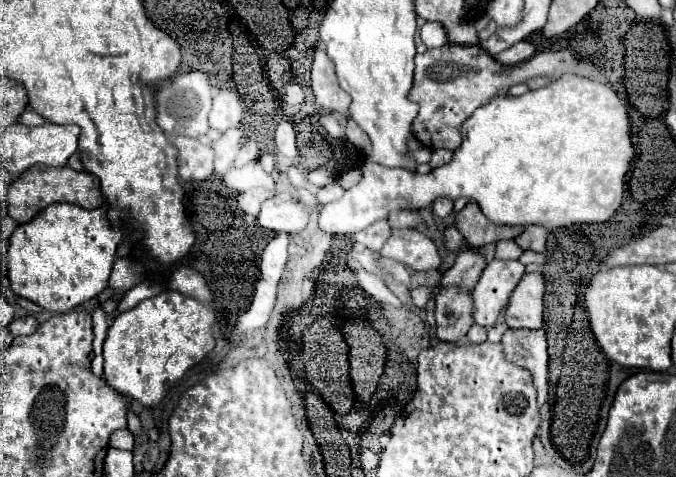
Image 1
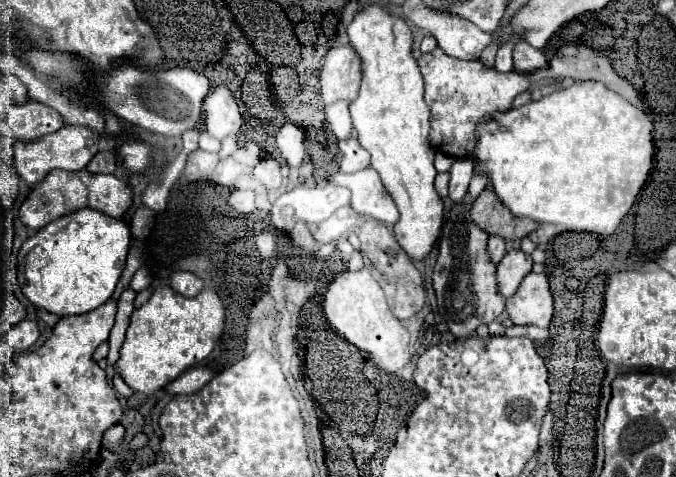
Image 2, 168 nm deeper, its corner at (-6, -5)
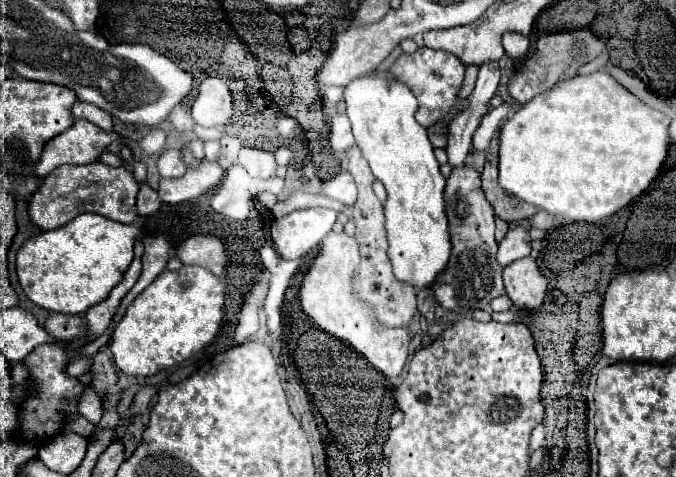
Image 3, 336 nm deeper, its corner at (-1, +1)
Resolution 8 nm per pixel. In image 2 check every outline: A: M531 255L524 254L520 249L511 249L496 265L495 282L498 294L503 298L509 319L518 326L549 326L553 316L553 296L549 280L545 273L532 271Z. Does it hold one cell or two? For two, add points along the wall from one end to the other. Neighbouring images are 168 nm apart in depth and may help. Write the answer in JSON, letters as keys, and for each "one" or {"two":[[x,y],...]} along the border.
{"A":{"two":[[532,272],[521,281],[513,296],[506,302]]}}

